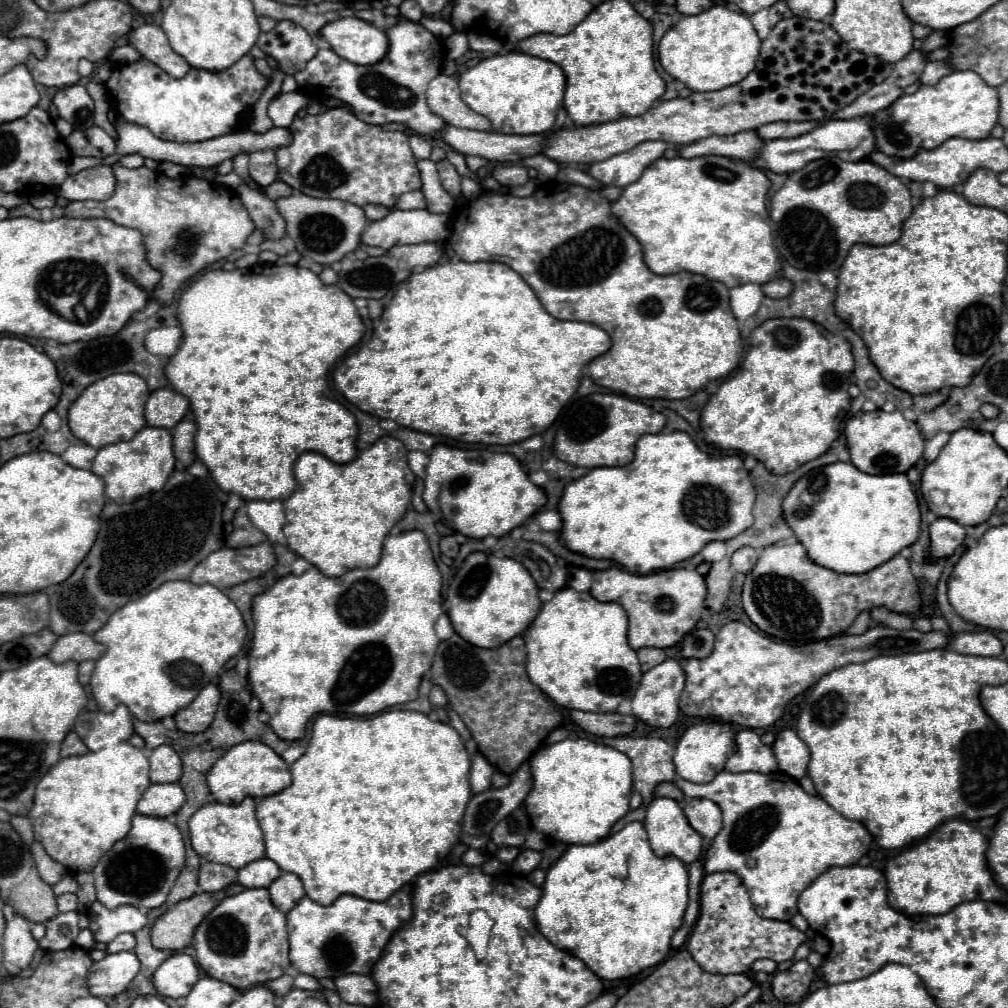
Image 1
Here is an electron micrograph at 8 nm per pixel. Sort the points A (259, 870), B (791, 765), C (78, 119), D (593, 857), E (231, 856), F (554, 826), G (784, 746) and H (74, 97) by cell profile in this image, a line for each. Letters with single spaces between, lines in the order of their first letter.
A
B G
C H
D
E
F

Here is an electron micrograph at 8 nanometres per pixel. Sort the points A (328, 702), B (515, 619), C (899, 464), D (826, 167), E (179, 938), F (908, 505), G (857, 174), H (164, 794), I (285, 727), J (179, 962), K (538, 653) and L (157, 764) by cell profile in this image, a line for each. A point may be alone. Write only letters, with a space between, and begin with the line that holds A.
A I
B
C
D G
E
F
H
J
K
L

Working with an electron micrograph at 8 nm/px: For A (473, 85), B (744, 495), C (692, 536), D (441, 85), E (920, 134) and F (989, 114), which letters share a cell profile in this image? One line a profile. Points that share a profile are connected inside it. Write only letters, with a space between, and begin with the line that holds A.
A
B C
D
E F

